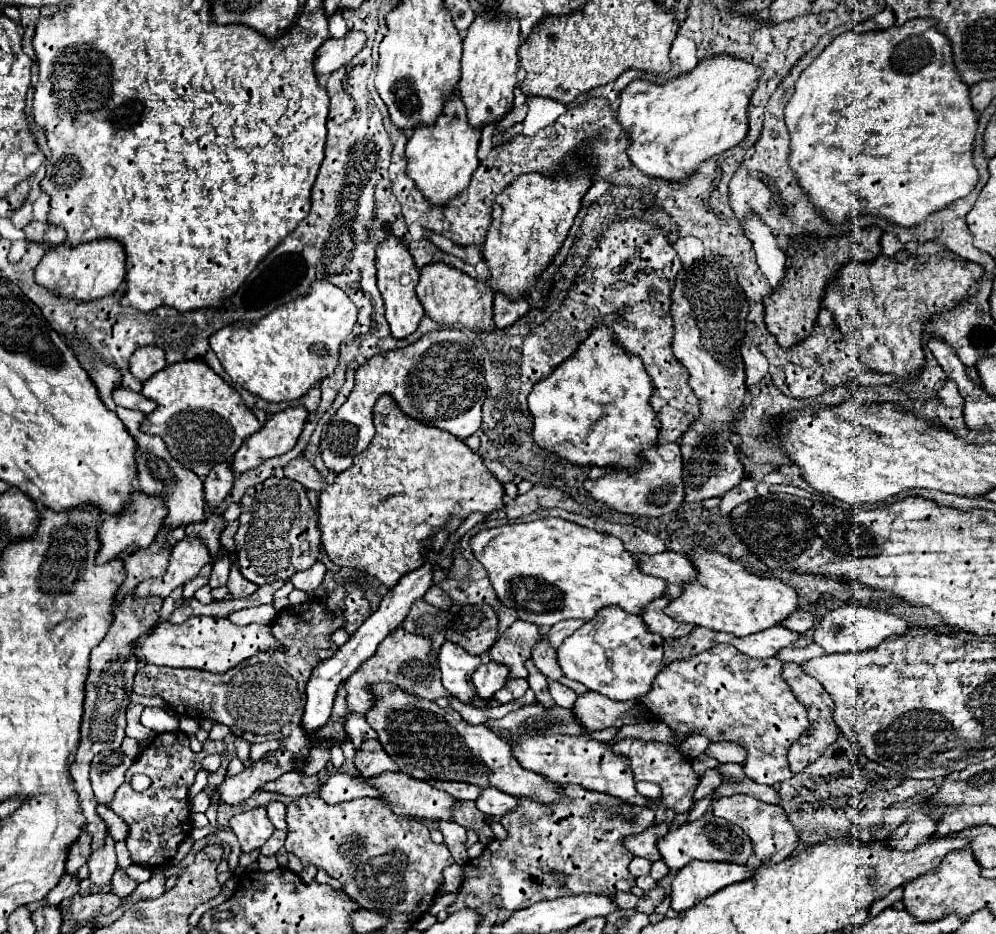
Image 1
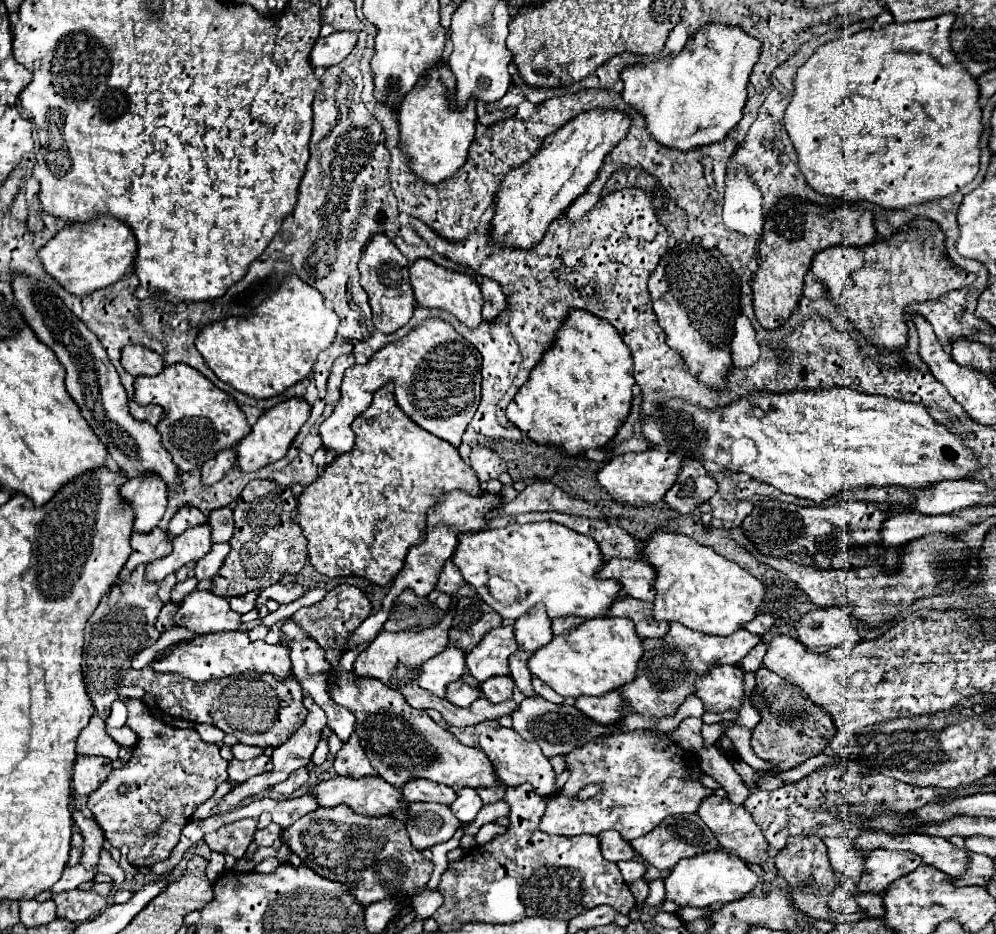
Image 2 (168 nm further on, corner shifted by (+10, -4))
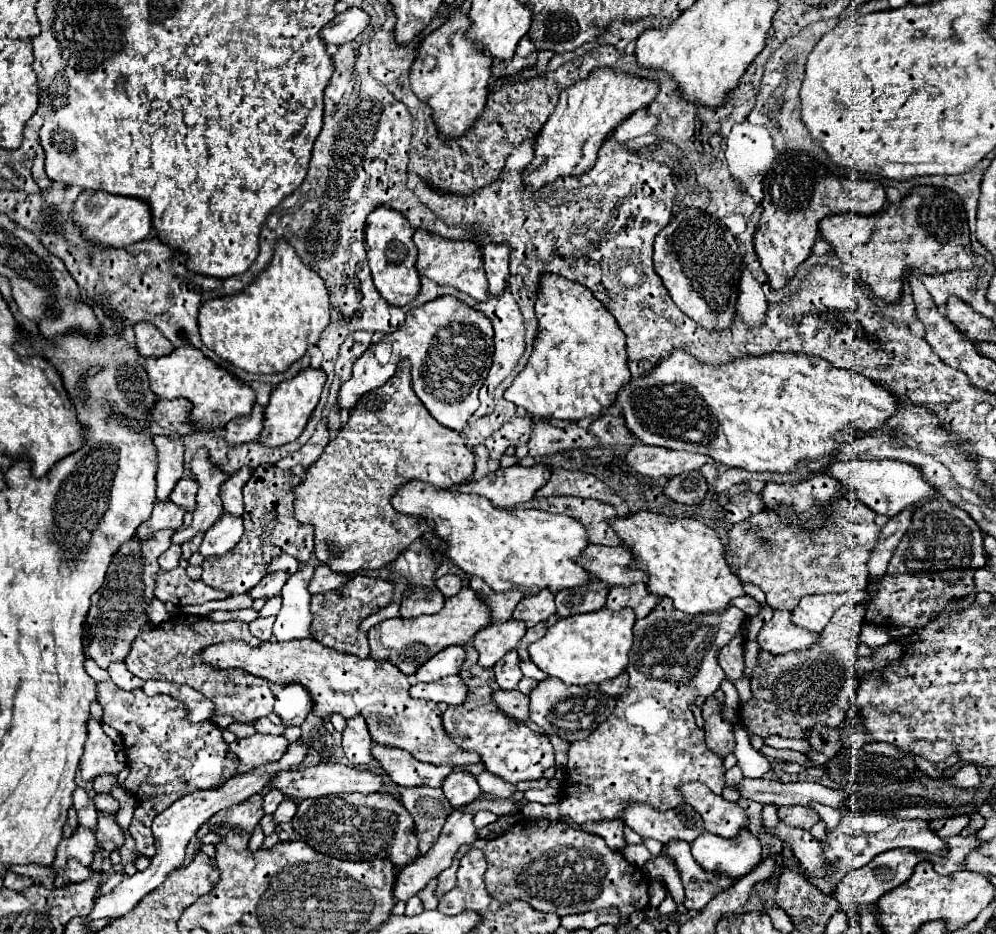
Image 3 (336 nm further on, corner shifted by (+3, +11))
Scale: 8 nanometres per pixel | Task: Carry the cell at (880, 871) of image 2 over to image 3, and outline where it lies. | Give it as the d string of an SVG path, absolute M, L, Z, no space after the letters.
M891 849L887 853L881 853L873 861L869 861L869 865L851 871L839 883L833 897L839 901L839 907L841 907L841 911L847 913L847 917L857 917L865 905L877 903L881 895L885 895L887 891L891 891L891 889L899 887L901 883L905 883L913 875L913 869L919 861L921 861L921 853L915 853L915 851L909 851L909 849L901 849L901 851Z

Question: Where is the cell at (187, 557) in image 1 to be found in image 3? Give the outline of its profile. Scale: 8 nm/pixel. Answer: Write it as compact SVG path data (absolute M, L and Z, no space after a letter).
M197 449L197 453L191 459L191 471L195 473L195 481L199 483L197 491L197 507L193 511L193 523L189 527L177 529L171 543L185 543L193 539L193 535L199 531L207 531L221 515L223 515L223 503L219 497L219 487L227 479L227 473L217 469L209 461L209 453L205 449Z

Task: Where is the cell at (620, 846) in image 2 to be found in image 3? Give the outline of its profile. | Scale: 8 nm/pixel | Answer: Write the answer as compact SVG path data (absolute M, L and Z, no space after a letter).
M613 819L613 821L589 821L589 825L573 825L571 821L563 821L563 823L567 823L569 827L575 827L575 829L581 829L585 833L603 837L607 841L609 849L613 849L613 851L623 851L625 849L623 821L619 821L619 819Z

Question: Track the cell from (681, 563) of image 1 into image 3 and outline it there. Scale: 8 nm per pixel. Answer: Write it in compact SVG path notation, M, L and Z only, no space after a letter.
M587 545L583 553L575 559L591 577L603 581L607 585L633 585L645 583L647 575L639 569L629 569L631 553L625 547L601 547L601 545Z

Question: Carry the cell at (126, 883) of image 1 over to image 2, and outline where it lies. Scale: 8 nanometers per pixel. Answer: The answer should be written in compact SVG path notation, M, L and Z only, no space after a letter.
M102 850L102 854L100 854L100 860L98 860L98 872L102 872L102 874L108 874L110 878L112 878L112 884L116 886L116 888L120 888L122 886L122 882L126 880L126 874L118 868L118 864L112 860L112 856L106 852L106 850Z

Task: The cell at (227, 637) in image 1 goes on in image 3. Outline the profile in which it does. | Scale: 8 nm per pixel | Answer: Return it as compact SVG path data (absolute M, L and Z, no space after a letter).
M295 639L287 643L263 641L253 649L243 641L225 641L207 647L201 653L205 663L217 669L237 667L251 675L263 677L273 683L299 683L313 699L315 717L331 717L333 713L345 719L361 715L369 727L371 739L381 745L409 751L417 761L433 765L469 765L479 763L479 755L457 747L441 727L441 711L437 703L409 697L409 679L389 661L359 659L349 653L337 653L315 639Z

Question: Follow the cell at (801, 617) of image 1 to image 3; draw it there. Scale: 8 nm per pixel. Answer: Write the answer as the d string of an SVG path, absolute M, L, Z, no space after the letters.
M741 595L741 597L735 597L735 601L733 601L733 605L737 607L737 609L741 609L747 617L753 617L753 615L757 615L761 609L759 609L759 603L753 599L753 597L749 597L749 595Z

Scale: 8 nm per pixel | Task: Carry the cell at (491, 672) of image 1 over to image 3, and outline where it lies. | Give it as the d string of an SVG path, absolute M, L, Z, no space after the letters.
M449 675L449 677L443 677L441 681L433 681L433 683L417 683L409 689L409 695L413 699L461 705L467 699L467 685L463 683L463 679L459 675Z

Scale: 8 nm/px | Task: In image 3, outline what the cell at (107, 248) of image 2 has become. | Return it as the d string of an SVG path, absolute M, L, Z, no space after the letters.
M81 191L75 201L73 219L79 227L83 227L85 237L101 247L127 247L149 237L153 229L151 209L145 201L137 197L131 199L123 195L111 195L107 191Z

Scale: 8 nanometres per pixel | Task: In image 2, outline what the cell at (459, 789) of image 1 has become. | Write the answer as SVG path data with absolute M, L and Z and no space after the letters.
M416 778L416 780L408 780L402 786L402 794L408 802L440 802L450 806L454 802L456 790L446 784Z

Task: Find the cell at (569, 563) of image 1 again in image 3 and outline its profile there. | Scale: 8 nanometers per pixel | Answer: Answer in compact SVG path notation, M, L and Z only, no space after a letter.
M417 479L397 487L397 491L391 497L391 505L403 515L415 515L433 523L437 537L447 545L443 549L443 555L467 575L481 577L495 591L509 591L501 589L501 581L505 581L521 589L525 595L535 595L541 589L557 593L561 589L571 589L593 579L589 573L585 573L583 567L577 567L577 563L573 561L589 545L587 531L579 525L579 521L571 521L571 517L567 515L553 515L547 511L519 507L497 509L489 499L483 499L479 495L465 495L455 489L437 489Z

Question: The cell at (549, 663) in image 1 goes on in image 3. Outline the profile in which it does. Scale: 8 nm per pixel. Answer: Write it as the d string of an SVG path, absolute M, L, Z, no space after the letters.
M545 589L535 597L525 597L517 605L513 619L523 621L527 627L535 627L539 621L545 621L551 615L555 615L555 595Z

